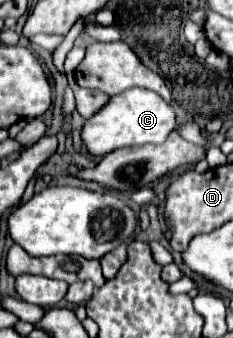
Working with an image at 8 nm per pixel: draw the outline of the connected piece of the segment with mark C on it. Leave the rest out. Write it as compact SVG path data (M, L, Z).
M126 89L124 93L112 95L108 105L104 105L98 113L94 113L80 131L82 145L92 157L104 157L120 147L128 145L146 145L146 143L162 143L168 133L176 127L176 117L172 107L156 93L148 89Z

